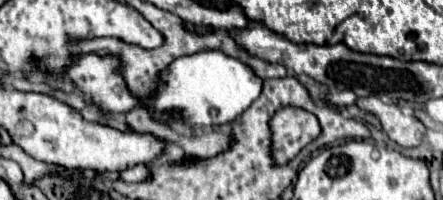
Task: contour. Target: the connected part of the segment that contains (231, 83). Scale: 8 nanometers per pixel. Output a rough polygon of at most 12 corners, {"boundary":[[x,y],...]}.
{"boundary":[[220,50],[176,58],[140,104],[158,122],[234,122],[262,78]]}

